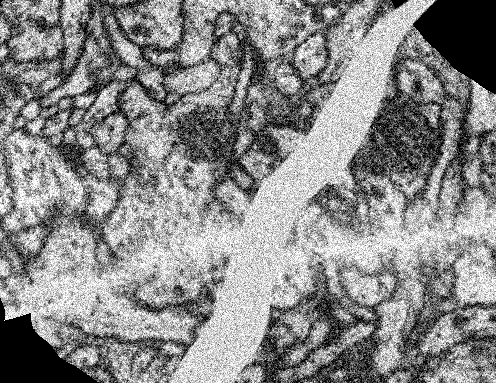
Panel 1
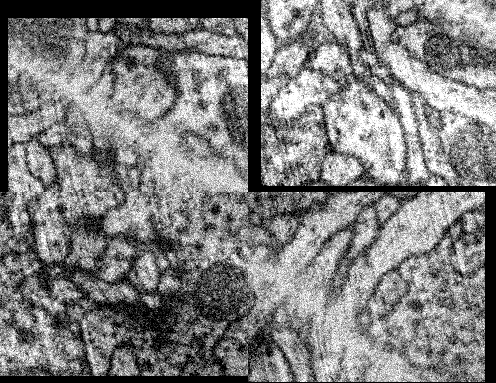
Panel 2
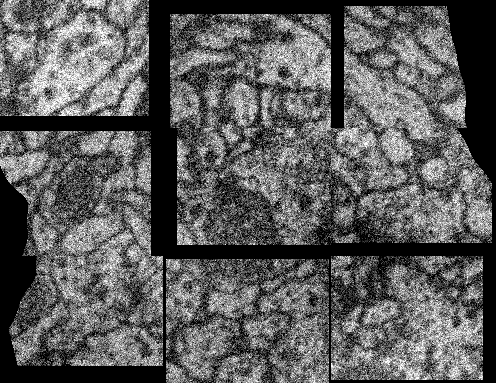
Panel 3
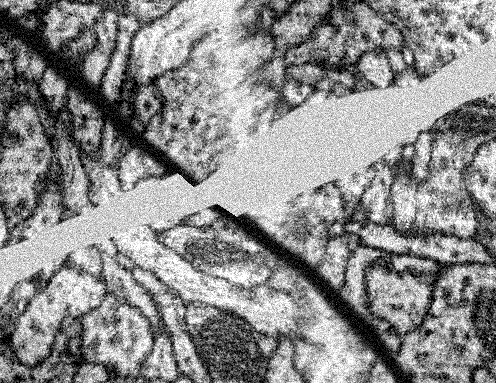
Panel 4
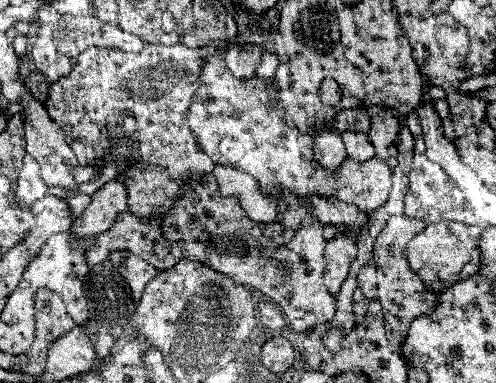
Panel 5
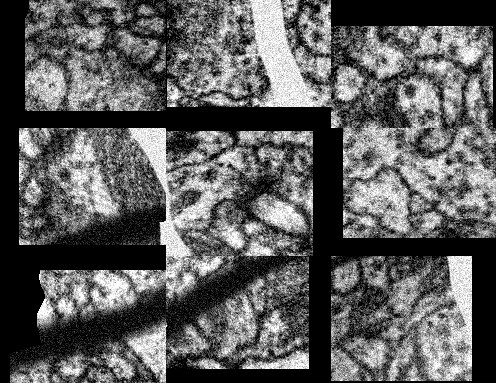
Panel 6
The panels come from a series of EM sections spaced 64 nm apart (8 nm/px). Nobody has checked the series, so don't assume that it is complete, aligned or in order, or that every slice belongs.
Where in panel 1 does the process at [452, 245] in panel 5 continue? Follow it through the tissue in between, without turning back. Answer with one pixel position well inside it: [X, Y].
[159, 21]

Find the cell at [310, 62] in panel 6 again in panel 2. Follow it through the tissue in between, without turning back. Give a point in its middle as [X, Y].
[123, 371]

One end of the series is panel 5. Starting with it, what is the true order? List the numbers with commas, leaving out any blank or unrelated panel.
5, 1, 4, 2, 3, 6

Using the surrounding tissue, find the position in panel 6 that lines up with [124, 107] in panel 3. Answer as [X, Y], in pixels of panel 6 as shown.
[438, 270]

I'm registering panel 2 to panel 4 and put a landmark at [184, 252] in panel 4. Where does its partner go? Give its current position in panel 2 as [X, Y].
[428, 54]

